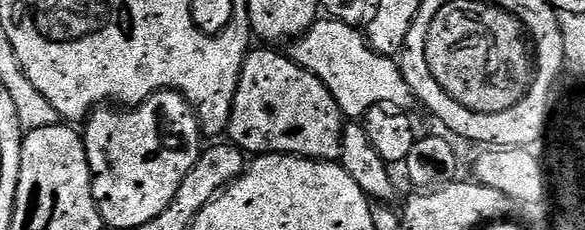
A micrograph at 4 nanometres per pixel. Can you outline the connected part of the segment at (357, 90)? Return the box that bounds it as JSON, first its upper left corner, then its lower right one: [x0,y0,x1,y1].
[291,17,414,120]

